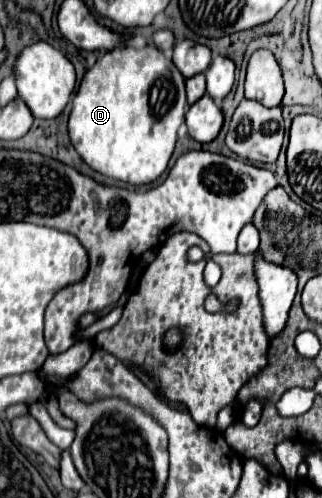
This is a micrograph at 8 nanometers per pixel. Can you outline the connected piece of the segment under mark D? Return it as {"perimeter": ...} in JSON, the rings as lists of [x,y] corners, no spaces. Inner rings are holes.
{"perimeter":[[[113,48],[97,58],[75,94],[67,120],[69,140],[77,154],[97,174],[145,186],[157,180],[169,164],[177,142],[177,128],[189,110],[185,98],[185,78],[167,68],[167,58],[155,48]]]}

